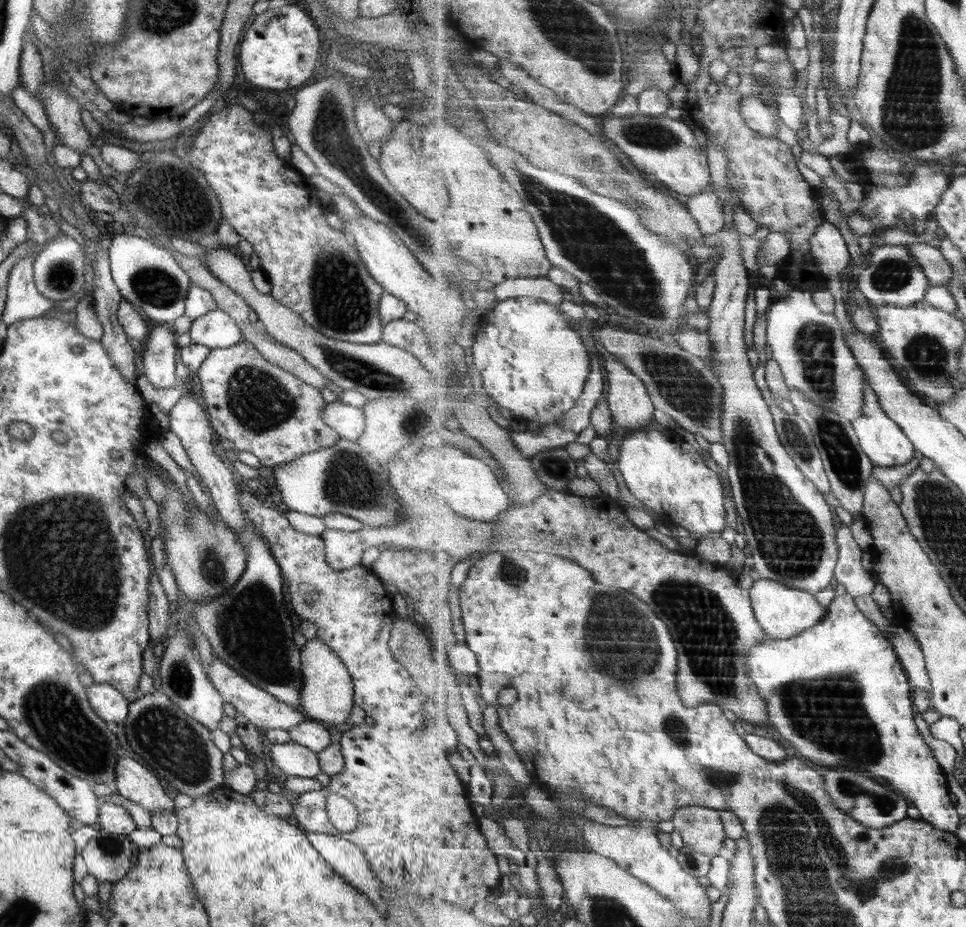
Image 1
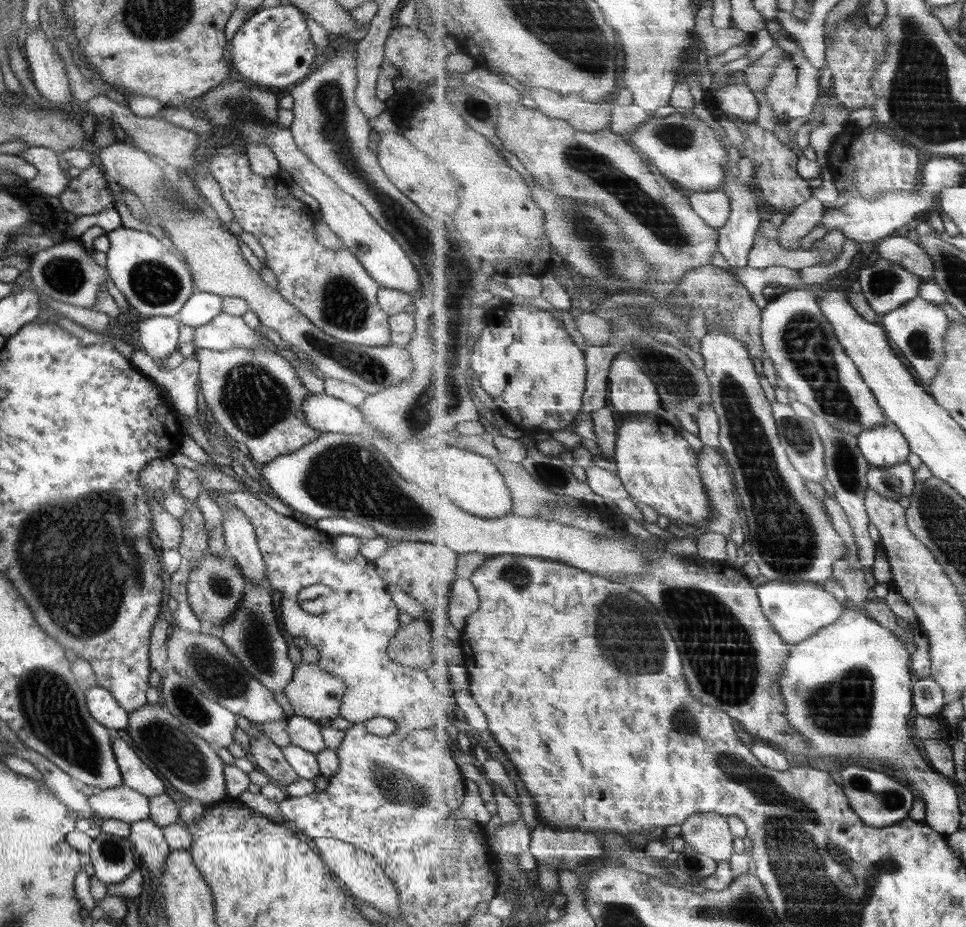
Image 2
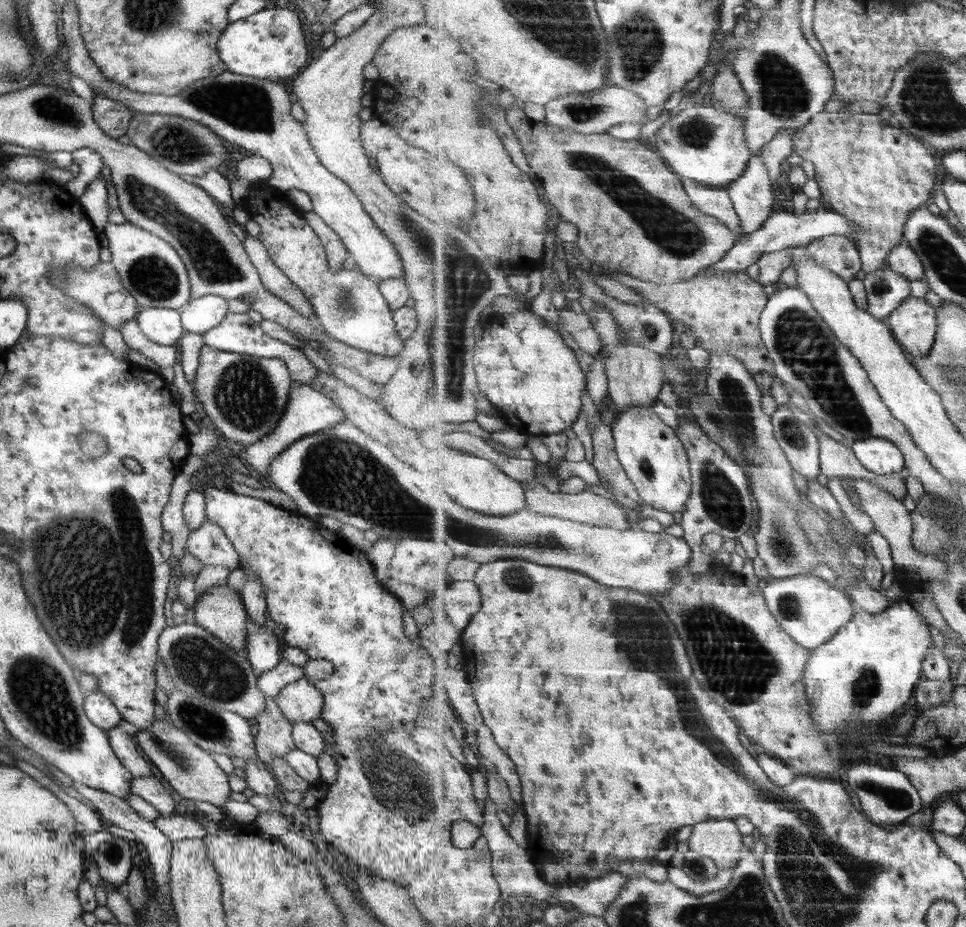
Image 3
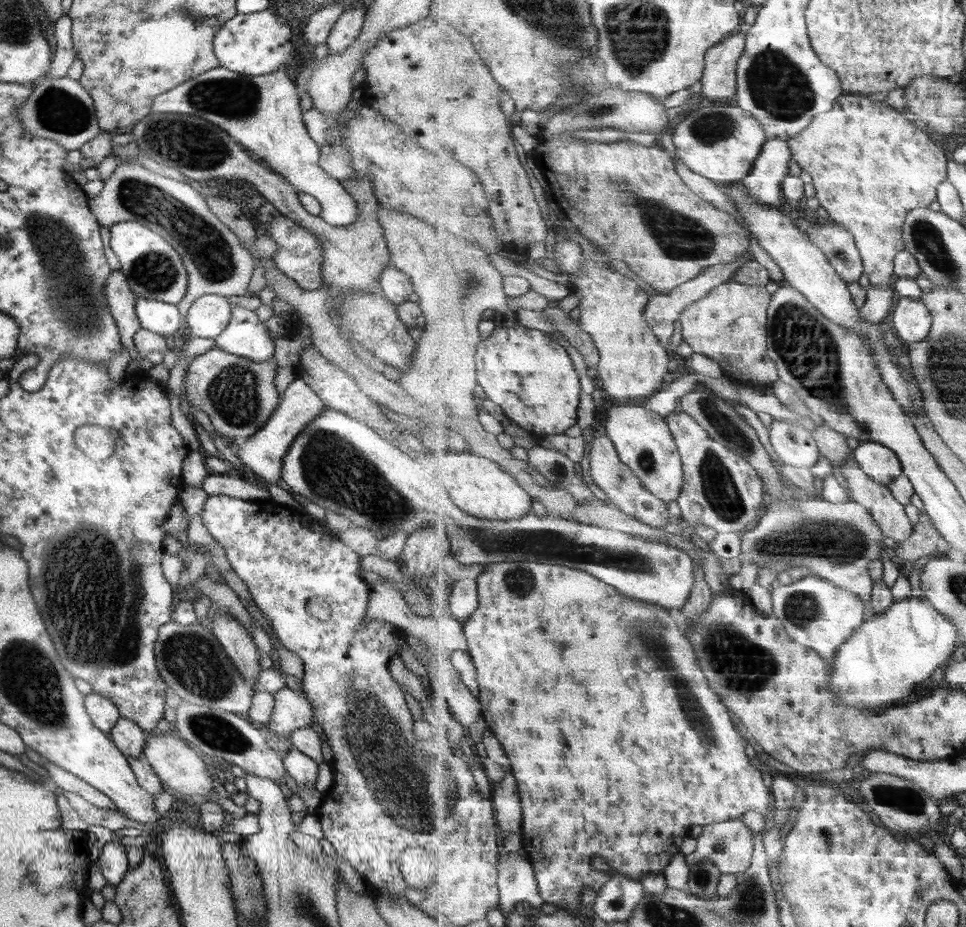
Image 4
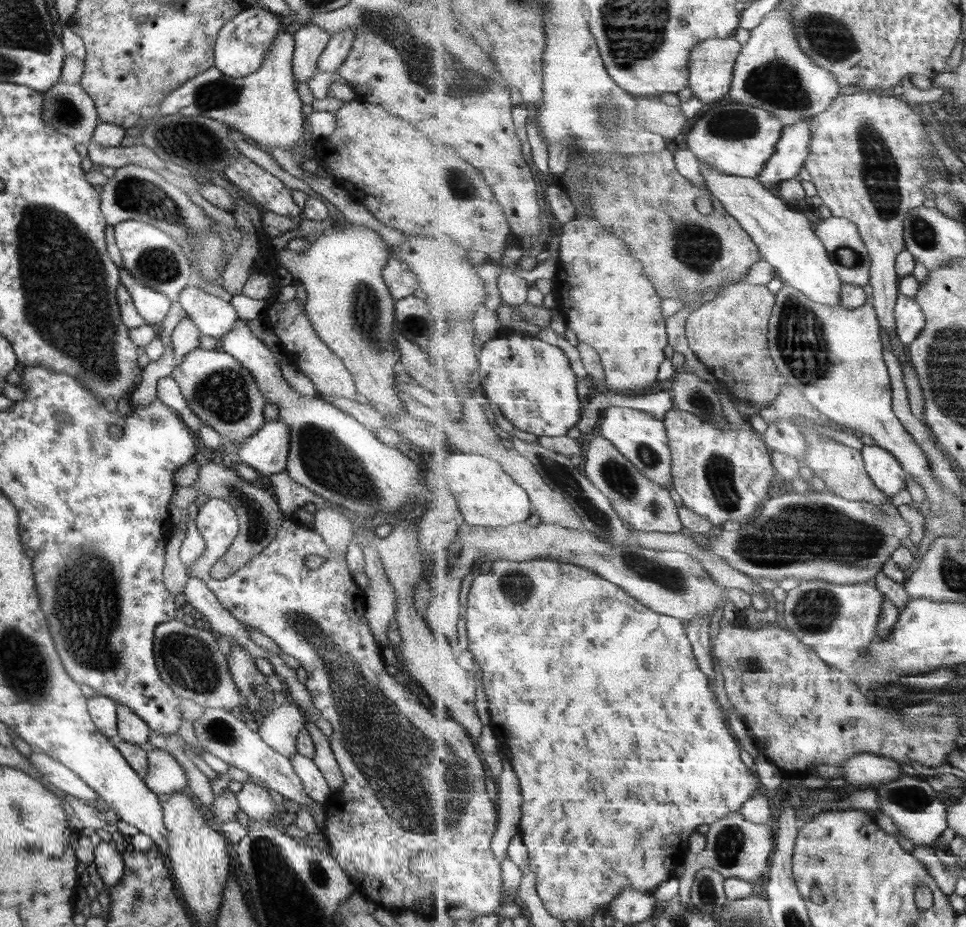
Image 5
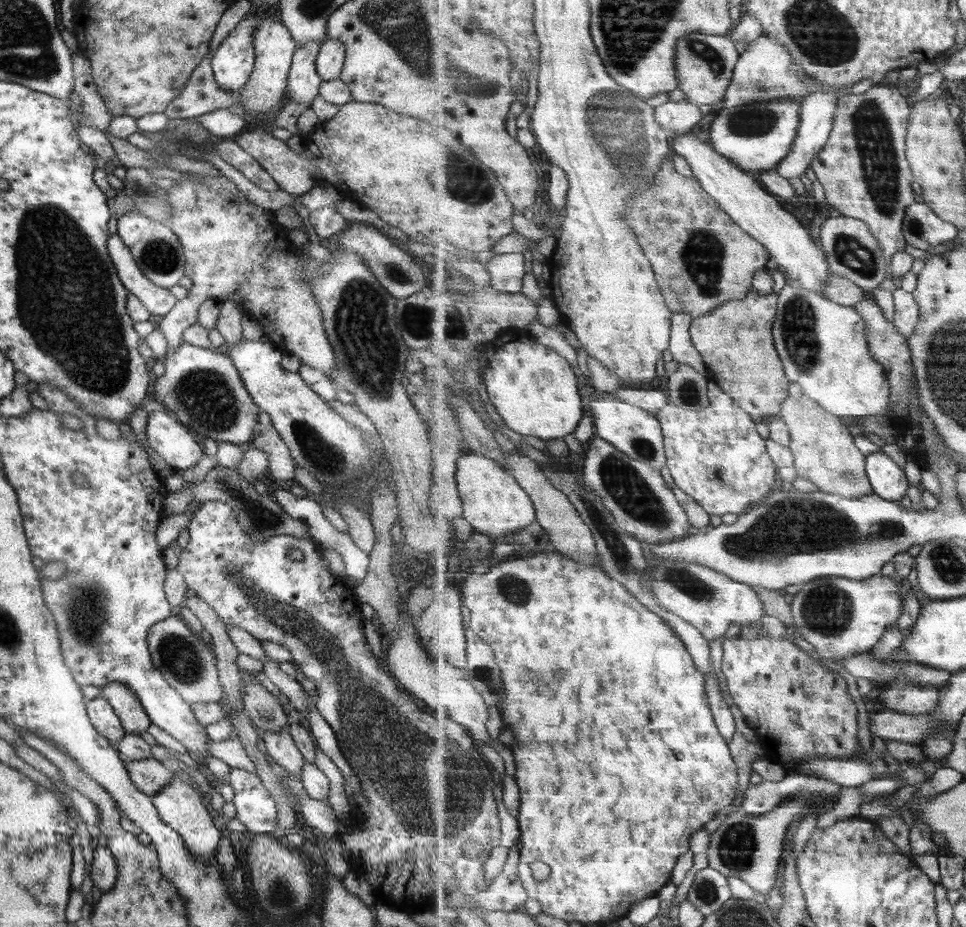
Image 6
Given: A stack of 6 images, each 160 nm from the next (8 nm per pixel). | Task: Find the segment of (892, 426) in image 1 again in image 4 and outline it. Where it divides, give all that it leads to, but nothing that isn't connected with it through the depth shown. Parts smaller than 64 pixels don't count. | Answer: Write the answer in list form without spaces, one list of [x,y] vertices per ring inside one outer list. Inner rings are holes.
[[[860,442],[853,452],[860,467],[881,484],[891,484],[898,476],[904,474],[900,458],[892,448],[887,448],[884,444]]]

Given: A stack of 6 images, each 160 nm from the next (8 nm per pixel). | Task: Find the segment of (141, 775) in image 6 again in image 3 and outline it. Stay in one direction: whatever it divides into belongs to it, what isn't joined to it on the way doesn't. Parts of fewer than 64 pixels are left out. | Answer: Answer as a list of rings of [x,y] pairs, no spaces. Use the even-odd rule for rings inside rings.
[[[166,718],[154,719],[147,729],[138,731],[133,737],[138,748],[141,748],[141,752],[149,758],[149,762],[163,776],[163,780],[183,800],[208,802],[219,808],[222,818],[217,824],[220,826],[227,827],[235,823],[223,807],[225,800],[230,795],[228,776],[217,767],[213,759],[209,757],[208,752],[193,744],[181,730],[173,727]]]

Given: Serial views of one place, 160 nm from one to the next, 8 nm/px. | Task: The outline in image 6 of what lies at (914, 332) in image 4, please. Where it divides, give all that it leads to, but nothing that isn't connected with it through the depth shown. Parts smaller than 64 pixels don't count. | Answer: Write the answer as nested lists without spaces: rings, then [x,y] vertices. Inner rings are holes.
[[[898,286],[893,291],[894,324],[902,335],[911,337],[920,323],[920,305],[912,292]]]

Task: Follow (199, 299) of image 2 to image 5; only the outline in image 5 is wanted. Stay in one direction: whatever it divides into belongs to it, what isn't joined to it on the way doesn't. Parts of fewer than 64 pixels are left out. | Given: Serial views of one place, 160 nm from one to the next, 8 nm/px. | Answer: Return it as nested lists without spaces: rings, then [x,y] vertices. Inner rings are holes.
[[[195,282],[185,285],[177,293],[177,302],[179,302],[179,306],[181,306],[187,318],[197,326],[197,330],[201,332],[202,336],[220,339],[231,331],[235,322],[239,320],[229,300],[223,301],[218,297],[205,293],[195,285]]]

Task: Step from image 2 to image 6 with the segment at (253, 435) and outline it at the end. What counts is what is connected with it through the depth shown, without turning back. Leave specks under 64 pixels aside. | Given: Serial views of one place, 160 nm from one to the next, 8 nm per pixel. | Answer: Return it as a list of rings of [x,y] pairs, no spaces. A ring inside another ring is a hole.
[[[181,341],[168,355],[162,357],[163,372],[155,379],[153,392],[163,410],[173,413],[177,422],[185,425],[189,431],[218,443],[228,442],[246,447],[253,439],[256,428],[257,413],[260,411],[247,394],[240,376],[227,354],[220,349],[201,348]]]

